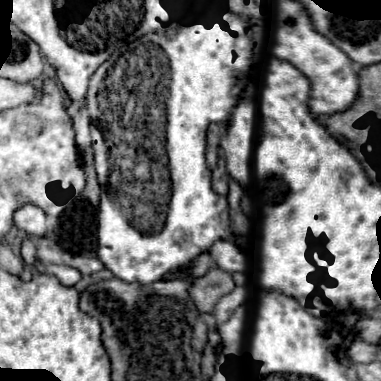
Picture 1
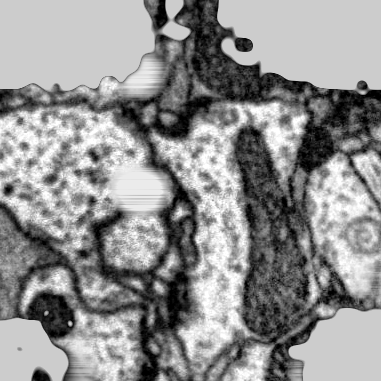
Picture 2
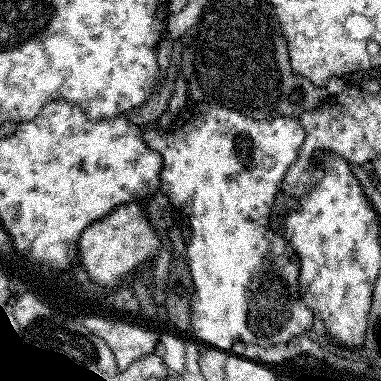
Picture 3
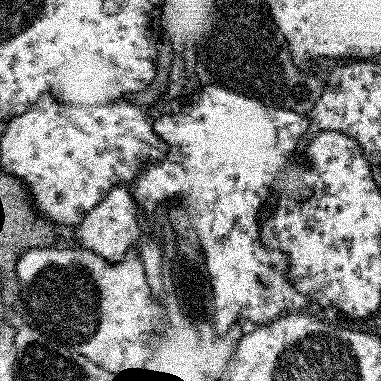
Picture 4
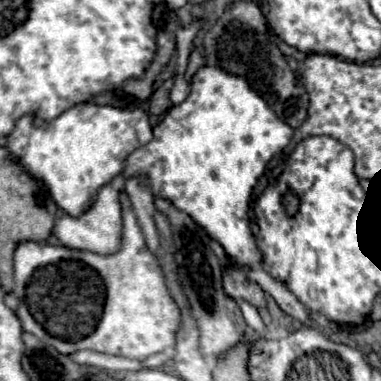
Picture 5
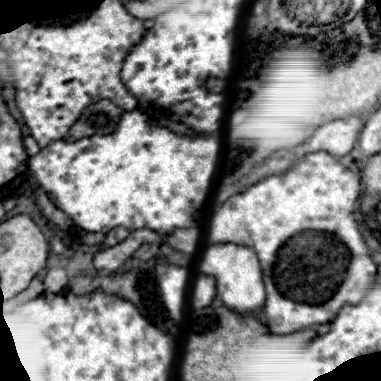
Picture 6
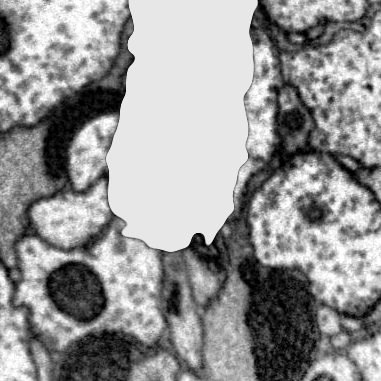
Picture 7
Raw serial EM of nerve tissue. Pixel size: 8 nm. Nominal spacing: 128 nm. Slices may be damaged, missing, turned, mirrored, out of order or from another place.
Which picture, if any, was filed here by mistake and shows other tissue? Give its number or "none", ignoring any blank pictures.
none

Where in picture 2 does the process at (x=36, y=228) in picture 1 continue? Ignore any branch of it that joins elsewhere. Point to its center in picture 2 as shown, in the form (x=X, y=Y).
(x=372, y=167)

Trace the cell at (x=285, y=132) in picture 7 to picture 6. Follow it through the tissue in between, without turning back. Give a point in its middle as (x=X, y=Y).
(x=100, y=117)

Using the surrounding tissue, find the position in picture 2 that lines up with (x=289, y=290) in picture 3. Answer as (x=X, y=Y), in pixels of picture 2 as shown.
(x=297, y=270)

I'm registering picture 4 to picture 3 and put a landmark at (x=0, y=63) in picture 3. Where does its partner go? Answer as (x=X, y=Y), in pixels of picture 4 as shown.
(x=5, y=48)

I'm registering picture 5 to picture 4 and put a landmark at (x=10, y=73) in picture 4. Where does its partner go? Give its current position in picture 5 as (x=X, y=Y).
(x=10, y=68)

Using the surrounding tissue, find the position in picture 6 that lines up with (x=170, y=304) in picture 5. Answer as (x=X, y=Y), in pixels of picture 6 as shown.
(x=292, y=172)

